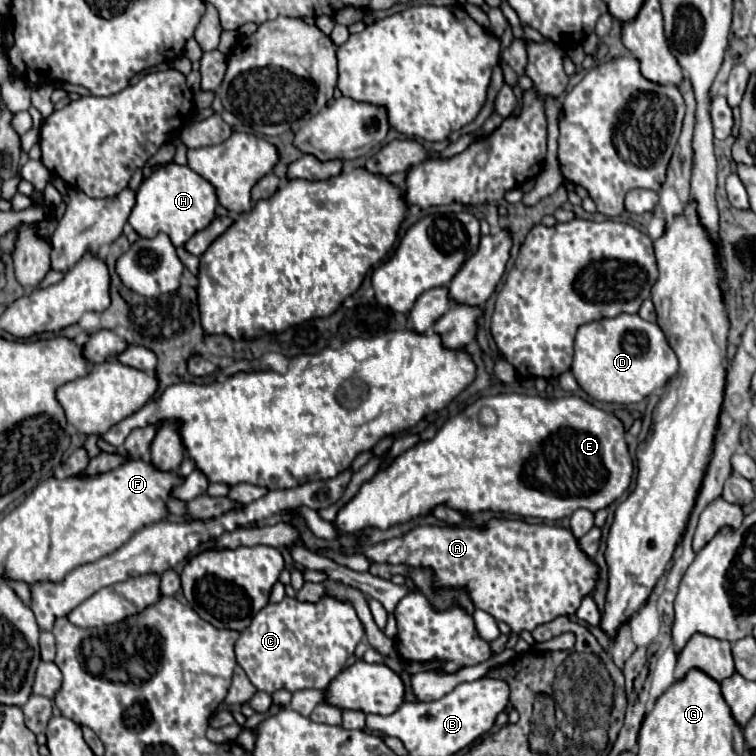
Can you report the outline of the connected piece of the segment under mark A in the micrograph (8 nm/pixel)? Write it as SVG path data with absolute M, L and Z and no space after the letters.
M489 519L485 527L437 527L417 525L409 533L363 549L375 563L409 565L433 571L433 589L463 589L477 609L487 611L495 621L505 621L511 627L506 649L514 648L521 631L533 631L539 625L551 623L561 615L575 615L581 601L595 593L599 583L599 567L585 551L581 551L571 529L547 523L525 523L521 519Z

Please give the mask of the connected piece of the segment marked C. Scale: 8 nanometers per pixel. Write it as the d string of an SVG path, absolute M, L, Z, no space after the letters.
M323 595L317 603L285 597L281 603L265 605L253 617L251 625L243 629L241 637L235 643L235 655L237 663L245 669L247 677L253 679L255 685L261 685L261 689L267 687L265 679L277 679L277 689L287 689L291 693L299 689L327 689L329 683L341 673L349 655L353 655L357 643L363 637L365 637L363 623L349 601L339 601L329 595Z

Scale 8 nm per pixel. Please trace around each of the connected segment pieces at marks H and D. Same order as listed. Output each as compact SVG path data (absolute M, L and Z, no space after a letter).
M167 163L141 183L129 223L145 239L153 239L157 233L167 233L175 247L183 247L193 233L205 229L215 219L215 207L217 191L209 181L189 167Z
M621 313L613 319L599 319L579 327L571 371L581 389L593 399L627 405L639 403L657 389L663 389L677 375L677 357L657 323Z

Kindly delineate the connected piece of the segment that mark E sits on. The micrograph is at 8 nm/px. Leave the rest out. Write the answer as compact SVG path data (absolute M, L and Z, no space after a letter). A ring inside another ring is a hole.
M503 393L477 399L457 417L451 417L431 441L417 443L397 457L389 469L363 483L359 495L337 513L335 525L343 533L361 531L365 527L387 529L395 523L415 519L417 515L427 515L439 503L459 511L501 511L543 521L559 521L581 507L589 511L605 509L629 489L631 475L633 461L625 441L625 427L613 413L605 413L575 395L549 399ZM481 409L493 412L495 424L485 426L481 423Z

